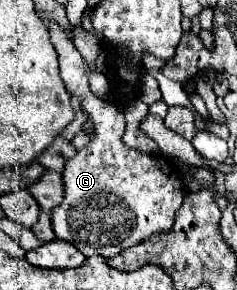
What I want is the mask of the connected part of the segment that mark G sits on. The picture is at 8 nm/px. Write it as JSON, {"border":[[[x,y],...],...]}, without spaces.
{"border":[[[55,22],[47,26],[51,42],[59,54],[61,78],[67,90],[81,100],[81,106],[95,124],[95,140],[77,150],[77,154],[65,162],[65,198],[57,208],[53,208],[53,230],[59,240],[71,242],[87,258],[93,254],[111,258],[125,248],[141,244],[157,232],[167,232],[173,226],[173,216],[185,196],[183,174],[165,156],[127,148],[121,140],[125,132],[123,112],[89,90],[89,74],[105,72],[109,66],[109,54],[103,50],[95,62],[87,64],[69,36],[65,36]]]}

